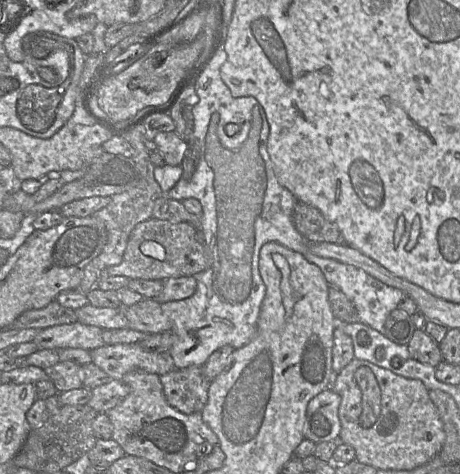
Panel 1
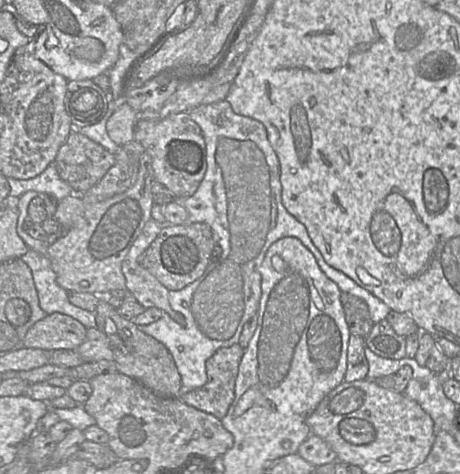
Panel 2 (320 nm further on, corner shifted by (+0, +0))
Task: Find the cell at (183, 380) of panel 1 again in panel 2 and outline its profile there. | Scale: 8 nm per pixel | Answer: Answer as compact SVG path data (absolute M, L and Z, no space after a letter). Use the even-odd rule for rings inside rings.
M235 343L229 347L219 348L210 358L206 360L207 382L198 389L183 394L180 400L189 406L211 413L222 419L228 412L235 396L235 382L238 368L244 349Z

